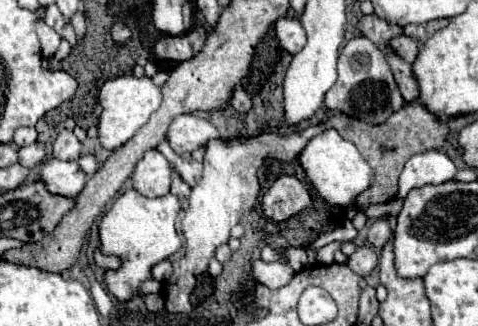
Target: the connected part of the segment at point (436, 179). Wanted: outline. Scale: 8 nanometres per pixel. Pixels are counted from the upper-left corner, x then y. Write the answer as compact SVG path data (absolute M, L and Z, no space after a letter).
M427 150L415 154L407 160L401 176L399 176L399 192L397 200L405 200L409 190L429 186L429 184L443 184L455 176L455 166L447 154L439 150Z

